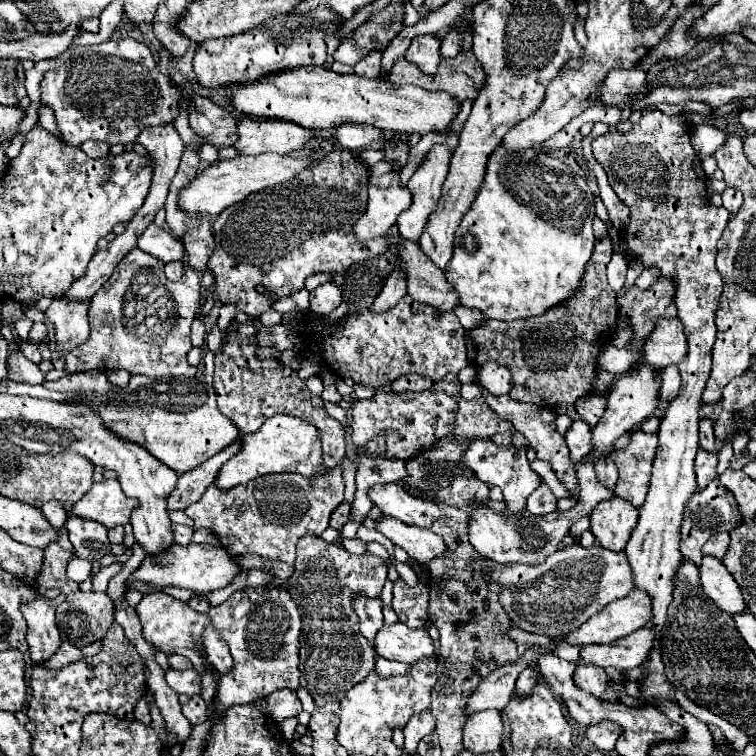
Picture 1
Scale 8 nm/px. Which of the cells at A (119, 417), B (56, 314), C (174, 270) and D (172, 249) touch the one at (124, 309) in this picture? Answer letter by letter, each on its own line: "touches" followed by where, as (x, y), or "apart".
A: touches (165, 376)
B: touches (89, 327)
C: touches (170, 279)
D: touches (150, 254)

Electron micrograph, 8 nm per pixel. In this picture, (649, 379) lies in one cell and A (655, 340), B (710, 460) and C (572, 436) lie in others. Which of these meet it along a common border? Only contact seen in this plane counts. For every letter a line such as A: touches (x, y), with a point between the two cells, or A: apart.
A: touches (652, 365)
B: apart
C: touches (592, 442)

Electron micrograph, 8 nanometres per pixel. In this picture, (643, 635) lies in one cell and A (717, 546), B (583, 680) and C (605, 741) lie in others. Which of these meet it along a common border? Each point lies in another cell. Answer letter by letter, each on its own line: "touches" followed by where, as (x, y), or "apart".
A: apart
B: touches (591, 664)
C: apart

